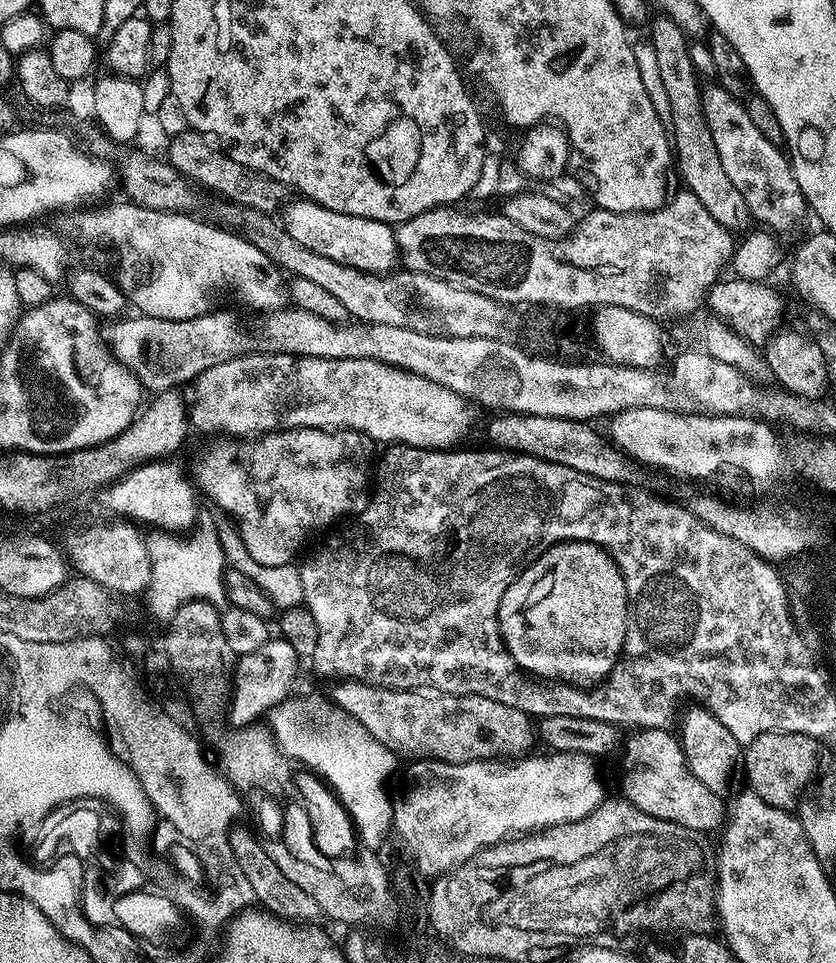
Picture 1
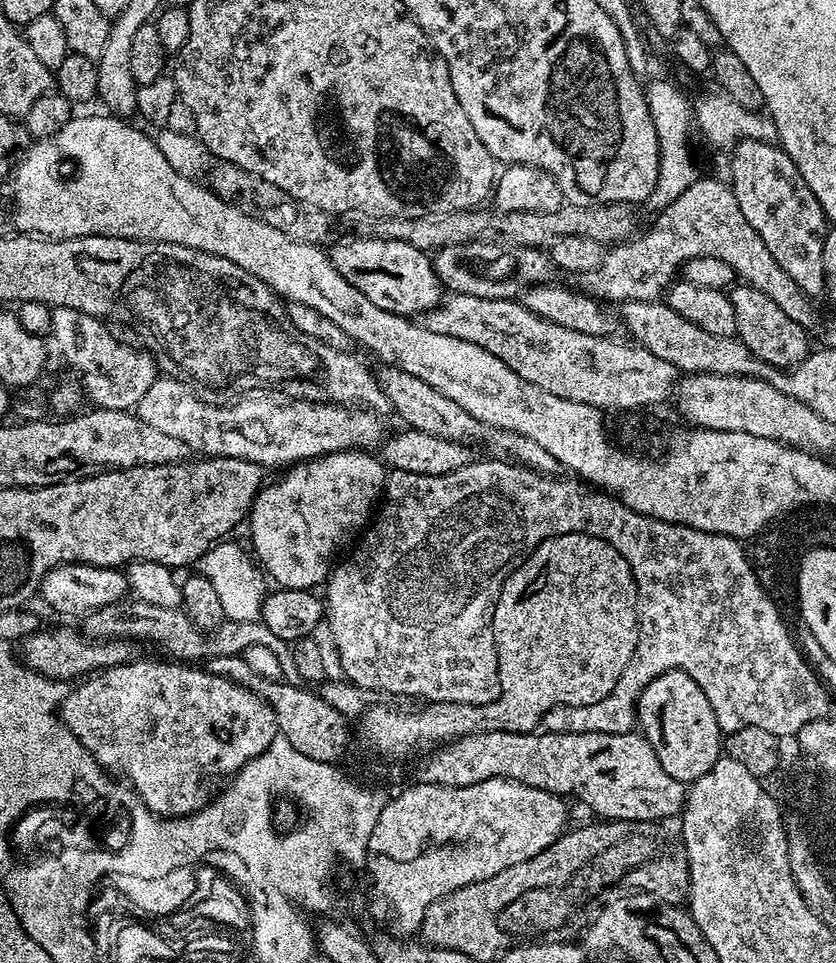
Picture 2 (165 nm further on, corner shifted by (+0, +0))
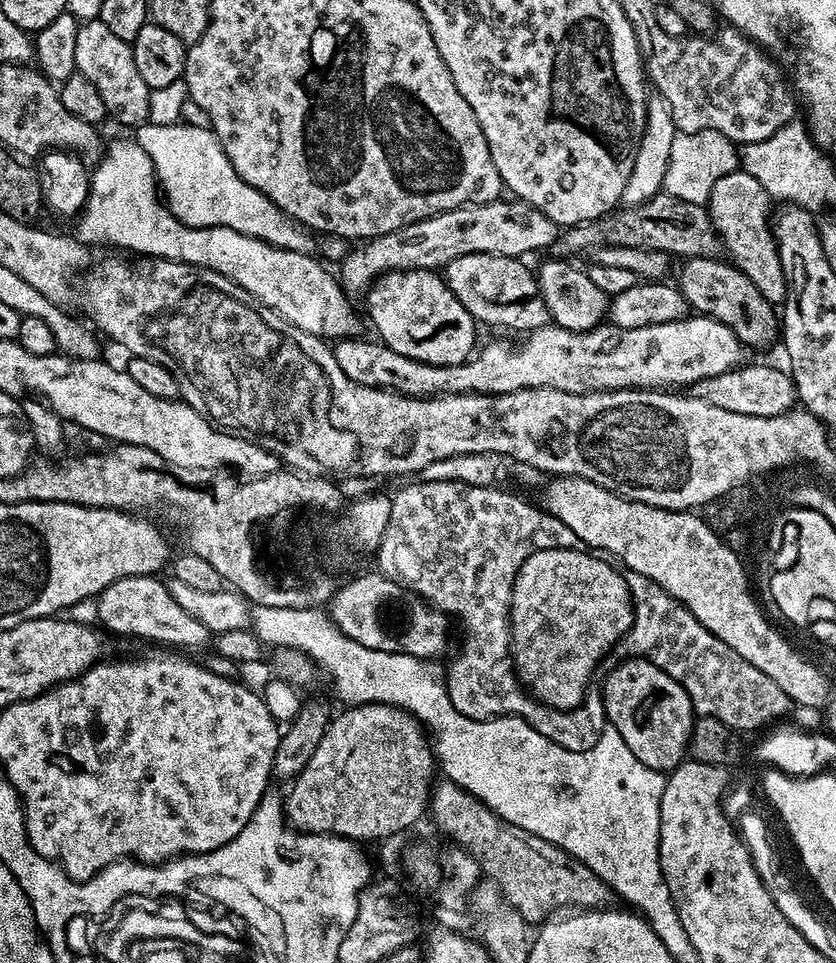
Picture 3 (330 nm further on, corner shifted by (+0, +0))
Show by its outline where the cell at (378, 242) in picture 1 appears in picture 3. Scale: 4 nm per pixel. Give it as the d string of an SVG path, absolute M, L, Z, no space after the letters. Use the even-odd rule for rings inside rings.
M410 268L406 272L385 272L372 283L372 287L366 293L366 299L368 299L368 316L376 327L375 335L390 350L406 358L427 364L462 364L473 355L477 347L477 321L473 320L466 306L462 306L462 302L454 298L443 275L435 271L426 268Z

